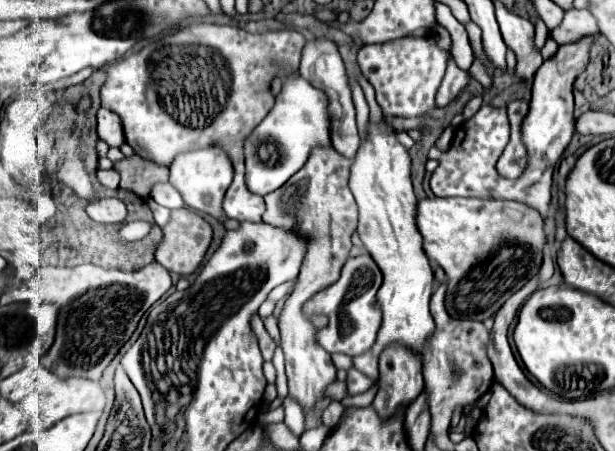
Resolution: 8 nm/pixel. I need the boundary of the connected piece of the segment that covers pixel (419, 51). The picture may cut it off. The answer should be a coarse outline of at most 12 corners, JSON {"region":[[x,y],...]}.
{"region":[[405,37],[359,50],[385,116],[435,108],[447,52]]}

